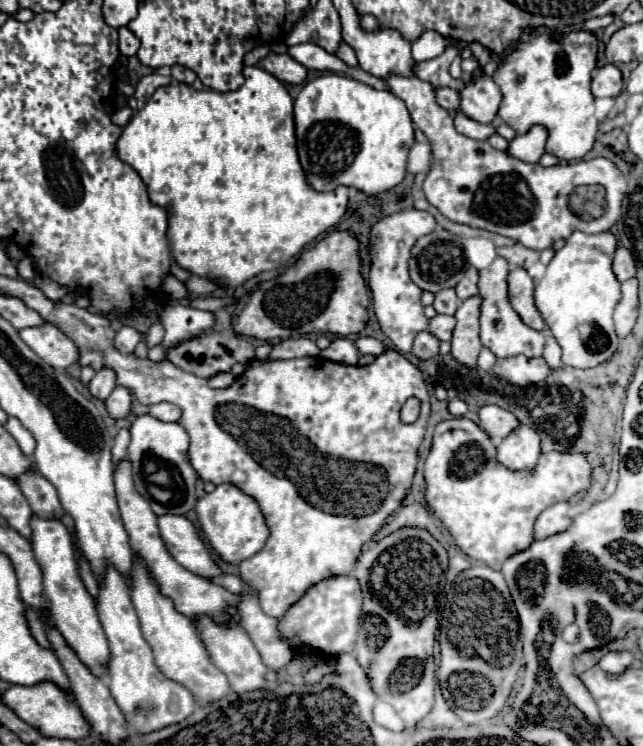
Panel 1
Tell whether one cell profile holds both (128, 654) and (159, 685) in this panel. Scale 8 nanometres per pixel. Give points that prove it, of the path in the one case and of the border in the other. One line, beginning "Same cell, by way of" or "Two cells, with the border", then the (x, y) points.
Same cell, by way of (135, 675)

